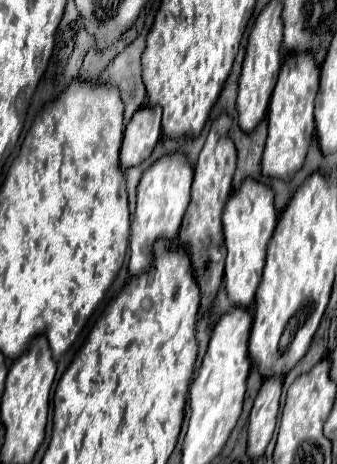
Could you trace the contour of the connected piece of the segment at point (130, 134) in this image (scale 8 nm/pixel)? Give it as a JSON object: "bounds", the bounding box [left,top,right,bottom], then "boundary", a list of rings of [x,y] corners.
{"bounds":[121,106,161,168],"boundary":[[[143,106],[125,128],[125,138],[121,146],[121,168],[139,166],[147,160],[161,138],[161,110]]]}

